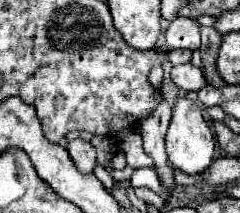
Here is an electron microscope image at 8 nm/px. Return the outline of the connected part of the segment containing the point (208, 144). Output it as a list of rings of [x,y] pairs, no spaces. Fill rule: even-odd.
[[[180,98],[174,106],[174,116],[166,134],[166,152],[172,162],[172,166],[188,176],[202,174],[214,160],[214,134],[210,126],[206,124],[202,110],[198,108],[196,102],[188,98]]]

